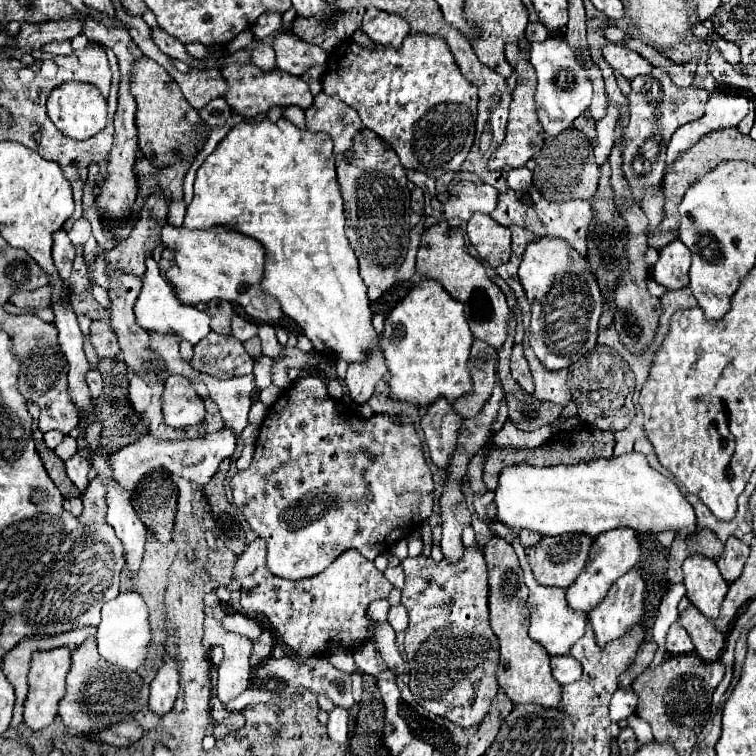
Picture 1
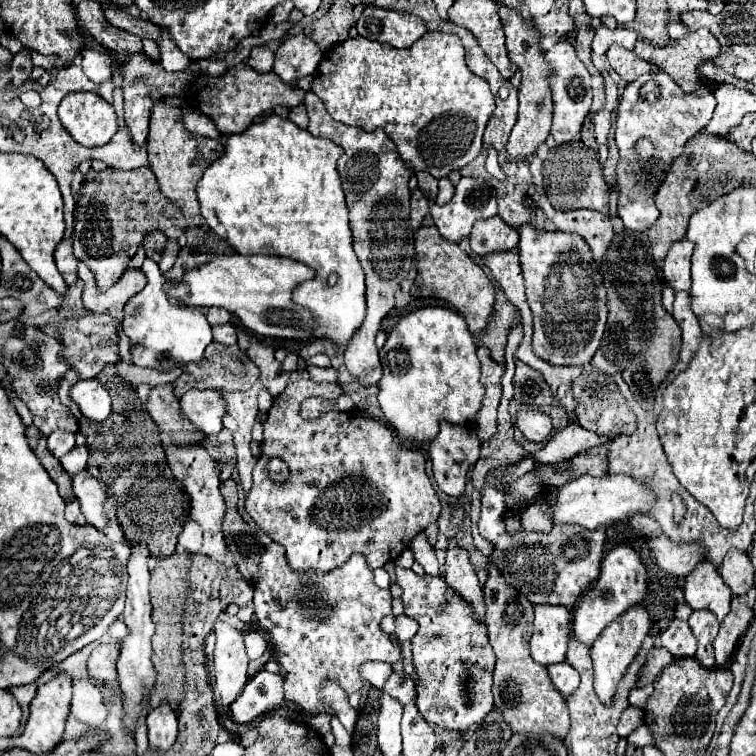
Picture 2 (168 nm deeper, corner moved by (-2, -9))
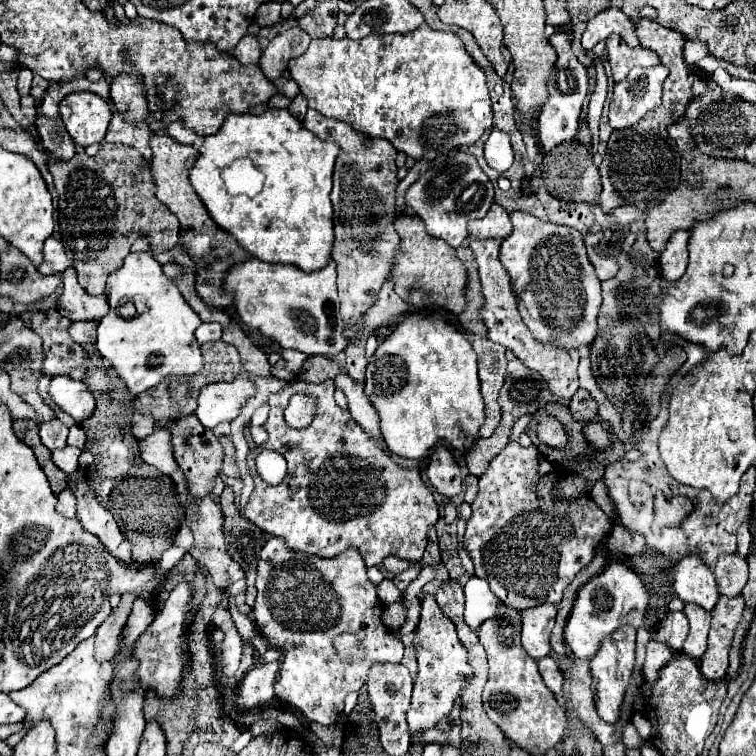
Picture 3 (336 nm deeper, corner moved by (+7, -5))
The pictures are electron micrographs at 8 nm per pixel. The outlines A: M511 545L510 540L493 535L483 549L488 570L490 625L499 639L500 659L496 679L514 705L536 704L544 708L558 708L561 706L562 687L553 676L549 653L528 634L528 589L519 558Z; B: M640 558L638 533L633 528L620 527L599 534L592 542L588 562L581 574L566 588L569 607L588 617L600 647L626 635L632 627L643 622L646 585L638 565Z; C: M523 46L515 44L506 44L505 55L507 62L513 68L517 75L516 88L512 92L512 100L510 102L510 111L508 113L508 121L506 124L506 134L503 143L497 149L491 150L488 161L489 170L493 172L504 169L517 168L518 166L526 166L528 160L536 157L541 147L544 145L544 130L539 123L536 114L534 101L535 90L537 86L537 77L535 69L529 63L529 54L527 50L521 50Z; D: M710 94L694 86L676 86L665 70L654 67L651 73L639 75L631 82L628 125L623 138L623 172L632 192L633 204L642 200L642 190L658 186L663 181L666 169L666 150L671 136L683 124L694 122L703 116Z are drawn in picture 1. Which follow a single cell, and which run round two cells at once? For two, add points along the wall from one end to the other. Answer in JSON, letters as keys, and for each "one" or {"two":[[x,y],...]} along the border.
{"A":"one","B":{"two":[[637,565],[623,573],[586,615]]},"C":"one","D":"one"}

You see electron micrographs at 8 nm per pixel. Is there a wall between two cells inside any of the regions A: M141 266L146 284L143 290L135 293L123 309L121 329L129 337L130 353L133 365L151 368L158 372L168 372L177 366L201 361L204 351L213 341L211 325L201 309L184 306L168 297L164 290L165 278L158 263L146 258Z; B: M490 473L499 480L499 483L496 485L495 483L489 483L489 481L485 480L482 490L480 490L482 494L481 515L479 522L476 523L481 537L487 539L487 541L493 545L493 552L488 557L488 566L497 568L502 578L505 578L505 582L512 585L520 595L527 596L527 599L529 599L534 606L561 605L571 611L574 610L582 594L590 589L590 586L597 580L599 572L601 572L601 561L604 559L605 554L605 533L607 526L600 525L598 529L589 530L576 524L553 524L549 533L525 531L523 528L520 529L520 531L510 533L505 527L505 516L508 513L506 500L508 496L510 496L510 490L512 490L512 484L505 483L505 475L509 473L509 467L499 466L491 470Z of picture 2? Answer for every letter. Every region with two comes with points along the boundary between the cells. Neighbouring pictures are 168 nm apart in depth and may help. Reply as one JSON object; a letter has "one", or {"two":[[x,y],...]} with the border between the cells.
{"A":"one","B":"one"}

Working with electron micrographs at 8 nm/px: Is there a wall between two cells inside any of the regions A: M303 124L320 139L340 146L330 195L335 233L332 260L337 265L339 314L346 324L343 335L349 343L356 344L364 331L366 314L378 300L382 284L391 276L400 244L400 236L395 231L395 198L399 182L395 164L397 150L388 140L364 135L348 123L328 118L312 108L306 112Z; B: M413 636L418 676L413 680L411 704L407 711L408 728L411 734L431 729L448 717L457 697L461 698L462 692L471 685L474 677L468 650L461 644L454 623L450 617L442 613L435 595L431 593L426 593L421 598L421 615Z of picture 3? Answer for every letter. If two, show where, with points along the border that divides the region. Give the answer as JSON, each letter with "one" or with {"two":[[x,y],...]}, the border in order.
{"A":"one","B":"one"}

